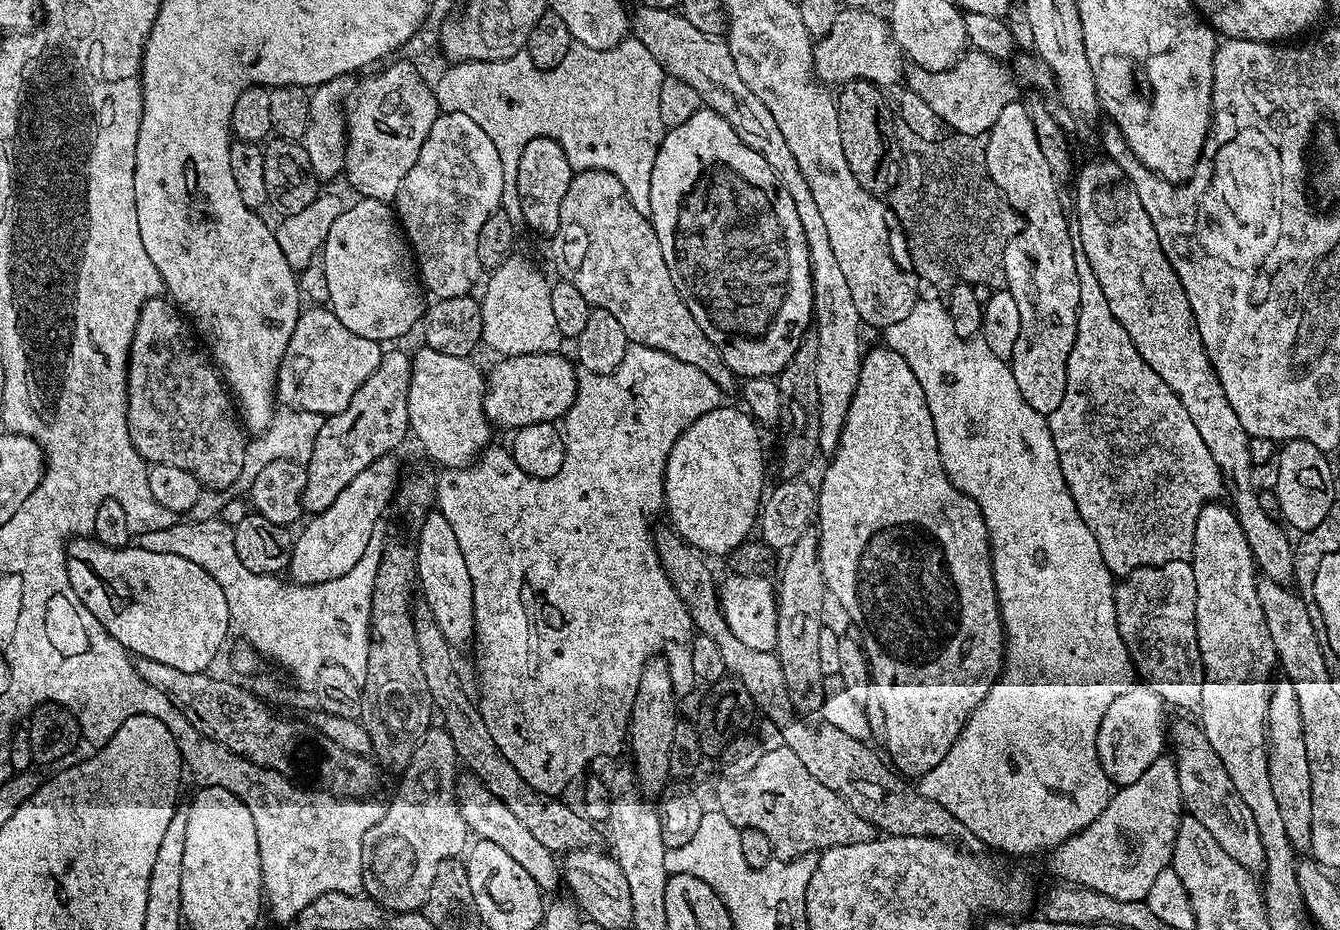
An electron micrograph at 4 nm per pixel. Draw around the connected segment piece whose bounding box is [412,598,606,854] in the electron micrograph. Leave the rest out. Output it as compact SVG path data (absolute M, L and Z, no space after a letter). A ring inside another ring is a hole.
M422 598L417 599L412 605L412 621L414 622L414 634L418 637L418 654L422 654L422 674L426 674L426 686L430 690L430 698L435 711L442 719L442 727L450 734L450 742L454 742L456 759L461 765L469 768L467 770L473 777L484 784L486 790L490 790L495 798L510 808L511 813L515 815L531 831L531 835L536 837L545 847L555 854L564 854L574 849L600 848L605 845L606 838L603 831L595 828L586 817L580 812L575 812L570 805L560 796L551 796L542 790L534 790L518 770L504 757L502 750L498 750L498 742L494 742L494 734L486 730L486 722L482 718L477 701L468 697L466 689L460 685L460 676L456 673L456 664L452 661L454 649L451 644L446 642L442 630L438 630L438 622L434 622L434 610Z

